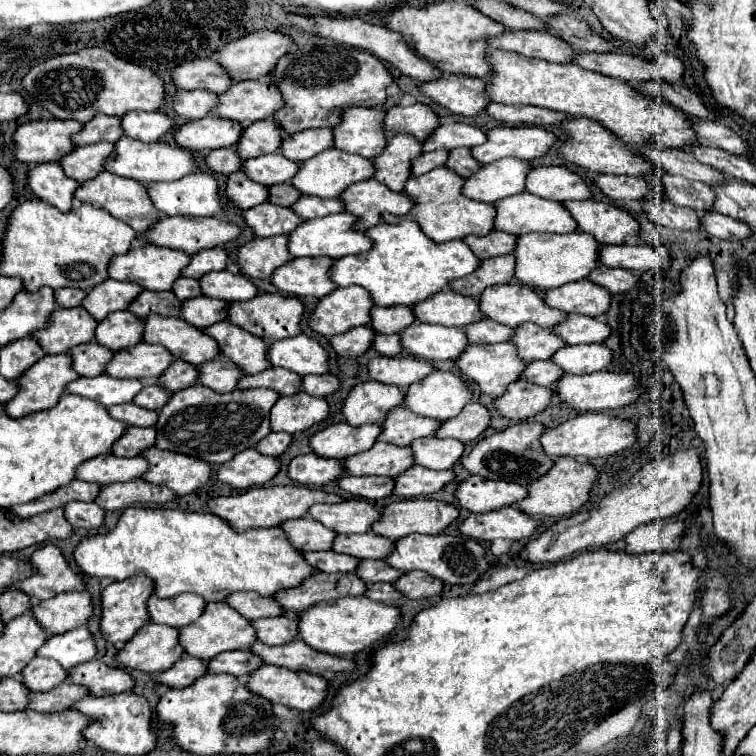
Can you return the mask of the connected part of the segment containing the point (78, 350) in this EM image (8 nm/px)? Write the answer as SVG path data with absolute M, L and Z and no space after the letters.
M80 343L68 351L72 359L72 369L82 377L96 377L104 373L106 363L112 359L112 351L100 347L98 343Z

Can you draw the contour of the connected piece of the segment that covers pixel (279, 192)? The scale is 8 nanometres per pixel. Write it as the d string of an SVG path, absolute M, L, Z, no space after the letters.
M280 183L280 185L268 187L268 201L274 205L290 207L298 197L300 197L300 191L296 191L290 183Z

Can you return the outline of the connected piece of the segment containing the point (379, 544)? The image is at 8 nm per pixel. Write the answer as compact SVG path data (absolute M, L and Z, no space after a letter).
M374 533L360 535L336 535L332 549L336 553L346 553L356 559L384 559L392 551L394 543Z

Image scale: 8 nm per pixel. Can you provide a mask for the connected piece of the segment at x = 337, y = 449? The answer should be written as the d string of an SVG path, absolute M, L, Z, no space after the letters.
M336 423L324 427L322 431L316 431L310 437L310 449L320 457L340 461L344 457L370 449L378 433L380 433L378 425L348 427L346 423Z

